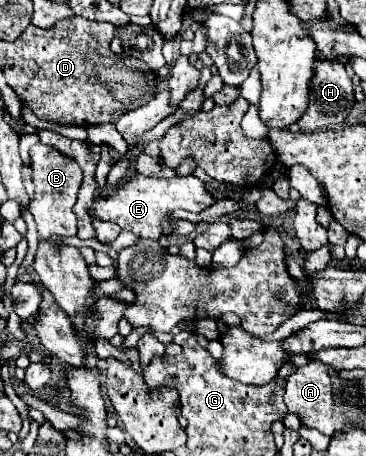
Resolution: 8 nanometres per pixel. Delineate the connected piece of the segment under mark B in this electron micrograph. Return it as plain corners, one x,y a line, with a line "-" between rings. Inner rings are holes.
43,143
31,147
31,171
35,183
35,199
29,205
29,213
37,223
37,239
39,243
45,241
53,247
59,247
61,245
59,237
77,235
77,219
73,213
73,205
77,201
83,173
71,157
65,157
55,147

